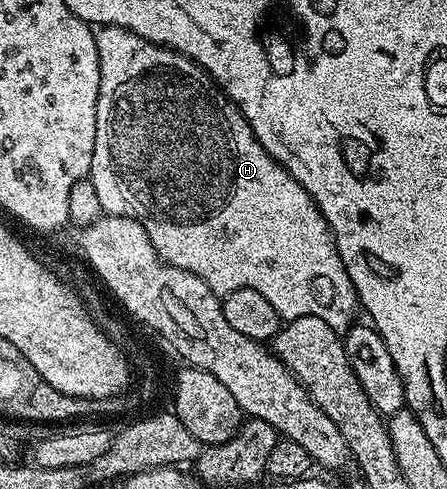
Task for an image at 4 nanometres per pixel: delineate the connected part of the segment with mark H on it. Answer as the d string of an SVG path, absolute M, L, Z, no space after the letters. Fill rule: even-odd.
M118 25L100 26L96 34L99 51L99 103L95 107L95 151L91 155L88 178L95 185L102 210L108 216L130 217L140 223L165 264L199 275L199 279L206 281L218 295L240 289L259 291L259 295L263 295L263 299L267 299L267 303L271 303L271 307L275 307L275 311L279 311L279 315L286 322L315 315L315 319L323 319L323 323L335 330L348 330L355 321L353 312L359 309L357 292L347 275L343 259L339 259L337 244L333 241L328 223L323 219L321 208L313 202L313 196L273 156L267 155L266 149L255 139L249 120L242 115L241 110L232 103L226 104L224 121L213 102L215 89L211 84L210 74L182 53L176 53L165 45L151 43L135 35L130 29Z

